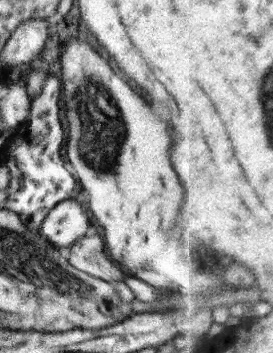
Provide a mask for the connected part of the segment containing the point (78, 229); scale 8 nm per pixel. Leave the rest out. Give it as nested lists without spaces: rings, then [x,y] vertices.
[[[66,199],[52,207],[38,233],[56,249],[68,247],[85,235],[90,226],[88,220],[88,212],[82,211],[75,199]]]

